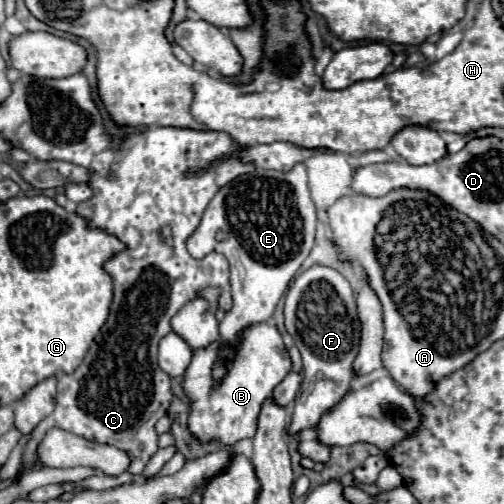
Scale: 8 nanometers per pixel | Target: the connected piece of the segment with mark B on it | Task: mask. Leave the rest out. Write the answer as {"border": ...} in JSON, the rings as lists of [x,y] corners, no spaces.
{"border":[[[256,323],[244,329],[234,361],[228,363],[226,377],[220,383],[214,383],[210,377],[210,369],[216,361],[216,345],[218,343],[212,343],[206,349],[194,351],[192,363],[184,375],[184,391],[192,401],[188,425],[190,431],[202,441],[218,439],[231,451],[251,458],[252,437],[258,429],[258,413],[262,409],[262,401],[266,401],[266,397],[272,395],[274,387],[292,371],[292,361],[278,329],[268,323]]]}

